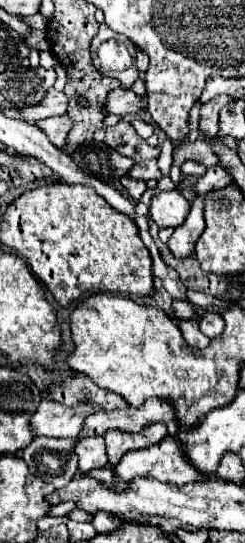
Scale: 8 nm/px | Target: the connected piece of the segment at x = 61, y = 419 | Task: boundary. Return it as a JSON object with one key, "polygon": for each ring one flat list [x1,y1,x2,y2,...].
{"polygon":[[43,399,31,417,31,431,33,435,45,437,77,437,87,415,93,415,97,411,99,407,95,405,79,405,75,409,69,409,51,399]]}

